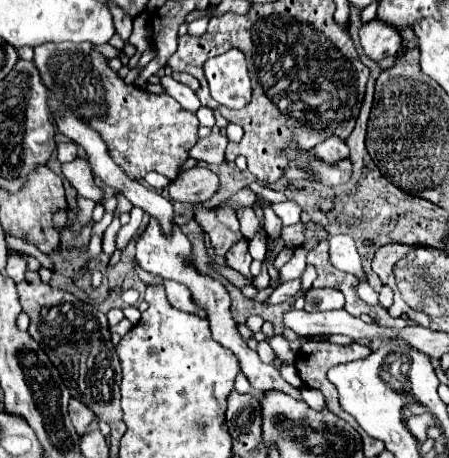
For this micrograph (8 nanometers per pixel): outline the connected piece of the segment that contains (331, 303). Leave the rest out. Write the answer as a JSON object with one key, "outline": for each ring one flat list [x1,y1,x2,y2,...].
{"outline":[[309,289,305,293,305,311,329,311,341,307,343,295,335,289]]}

